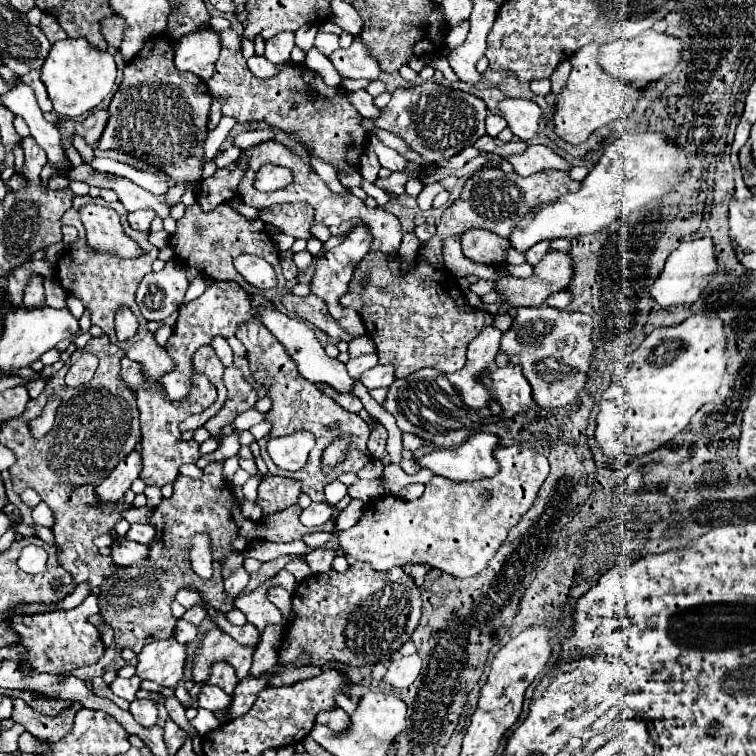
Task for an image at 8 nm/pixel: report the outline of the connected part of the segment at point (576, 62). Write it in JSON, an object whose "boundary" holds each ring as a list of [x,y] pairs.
{"boundary":[[[591,43],[581,47],[571,57],[571,75],[555,103],[555,135],[567,141],[569,145],[581,145],[595,129],[615,121],[621,115],[629,115],[635,109],[641,95],[641,89],[635,87],[615,87],[615,79],[609,79],[609,75],[605,75],[601,67],[597,67],[597,51],[599,45]]]}

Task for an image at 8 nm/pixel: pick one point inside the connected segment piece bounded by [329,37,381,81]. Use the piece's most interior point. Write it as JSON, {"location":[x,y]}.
{"location":[354,62]}

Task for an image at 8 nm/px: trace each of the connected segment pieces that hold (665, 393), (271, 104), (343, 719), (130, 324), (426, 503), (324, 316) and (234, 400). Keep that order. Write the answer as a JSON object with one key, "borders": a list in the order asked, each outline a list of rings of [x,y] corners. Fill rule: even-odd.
{"borders":[[[[691,315],[689,319],[685,319],[683,323],[675,325],[675,327],[663,327],[663,329],[655,329],[651,335],[645,337],[645,341],[631,353],[631,365],[627,367],[627,375],[623,377],[623,385],[625,389],[621,393],[611,393],[611,397],[603,397],[601,393],[601,399],[599,399],[599,413],[597,413],[597,427],[595,427],[595,441],[597,445],[601,447],[603,455],[607,459],[621,459],[623,455],[645,455],[645,453],[651,453],[659,447],[665,447],[677,433],[681,433],[687,425],[689,425],[689,419],[705,405],[713,399],[713,395],[717,393],[719,389],[719,383],[721,383],[721,377],[725,373],[725,333],[723,333],[723,321],[719,317],[705,317],[705,315]]],[[[233,29],[217,31],[217,35],[221,39],[221,55],[207,87],[211,97],[221,99],[223,115],[231,115],[243,123],[263,121],[279,127],[293,133],[303,145],[313,147],[313,151],[335,169],[359,169],[359,157],[365,151],[367,133],[359,127],[361,115],[349,103],[349,91],[343,91],[341,87],[325,87],[319,73],[295,63],[283,63],[281,73],[273,79],[257,79],[241,57],[239,35]]],[[[335,707],[331,711],[319,711],[315,721],[321,725],[327,725],[333,731],[345,731],[345,727],[349,725],[349,715],[343,709]]],[[[127,307],[119,309],[119,313],[117,313],[117,317],[115,317],[115,331],[117,331],[117,339],[119,341],[129,339],[129,337],[135,335],[137,319],[135,319],[135,315]]],[[[519,445],[497,447],[495,459],[499,463],[499,473],[489,479],[449,483],[445,479],[433,477],[425,485],[425,493],[415,501],[403,501],[393,495],[381,495],[377,499],[371,499],[365,505],[361,519],[351,529],[335,533],[335,537],[339,539],[339,551],[347,557],[349,565],[353,565],[355,561],[361,561],[361,563],[369,563],[371,569],[375,571],[387,571],[393,567],[421,563],[421,565],[439,569],[443,573],[449,573],[453,577],[471,577],[479,573],[483,567],[487,567],[497,547],[507,539],[509,529],[517,525],[519,519],[529,511],[529,507],[537,497],[537,491],[541,489],[543,481],[549,475],[547,457],[531,449],[521,449]],[[485,491],[491,493],[489,499],[481,497],[481,493]]],[[[287,293],[287,295],[283,295],[281,301],[289,313],[301,317],[307,323],[313,323],[317,329],[325,331],[329,337],[337,337],[337,339],[345,339],[345,341],[353,339],[351,335],[341,333],[341,327],[337,327],[337,321],[329,315],[323,299],[317,299],[315,295],[297,297],[293,293]]],[[[235,365],[225,367],[223,381],[225,381],[225,387],[227,387],[227,401],[221,407],[221,411],[217,415],[213,415],[203,425],[211,433],[211,437],[215,437],[217,441],[221,439],[223,427],[231,425],[239,413],[251,409],[257,403],[257,399],[259,399],[255,387],[249,381],[245,381],[241,369],[237,369]]]]}

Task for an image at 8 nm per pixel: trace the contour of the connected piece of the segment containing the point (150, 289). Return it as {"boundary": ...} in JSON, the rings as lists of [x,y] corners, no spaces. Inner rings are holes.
{"boundary":[[[171,259],[159,273],[143,277],[135,301],[147,321],[161,321],[177,309],[187,287],[185,265],[179,259]]]}

